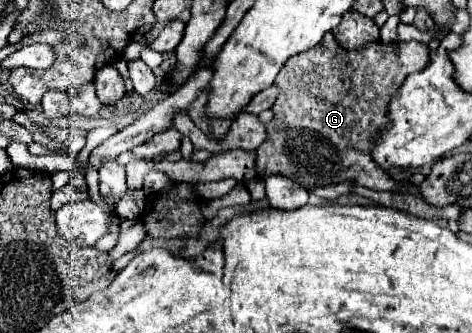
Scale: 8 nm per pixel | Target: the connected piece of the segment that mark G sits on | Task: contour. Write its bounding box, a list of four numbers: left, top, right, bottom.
[256,33,428,195]

